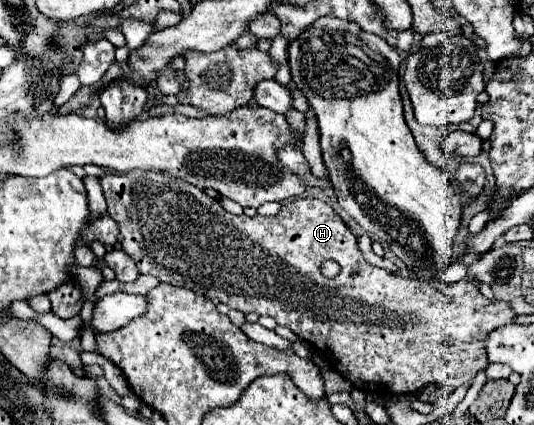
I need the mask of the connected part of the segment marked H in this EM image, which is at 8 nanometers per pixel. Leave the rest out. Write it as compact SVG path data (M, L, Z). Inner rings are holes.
M129 171L123 175L109 173L101 179L109 215L117 221L123 235L123 251L135 261L139 273L153 275L161 283L191 289L225 303L229 309L243 313L269 315L277 325L289 327L299 339L309 341L333 355L333 367L367 393L379 397L413 395L431 383L459 387L489 365L485 353L487 335L503 325L513 323L515 313L505 301L489 301L479 291L479 281L447 285L441 281L403 279L385 269L369 265L357 249L357 239L321 199L293 199L273 217L247 217L227 213L217 199L211 199L199 187L193 187L167 173ZM335 259L341 267L333 279L321 273L321 263ZM363 315L379 315L379 327L361 319Z

